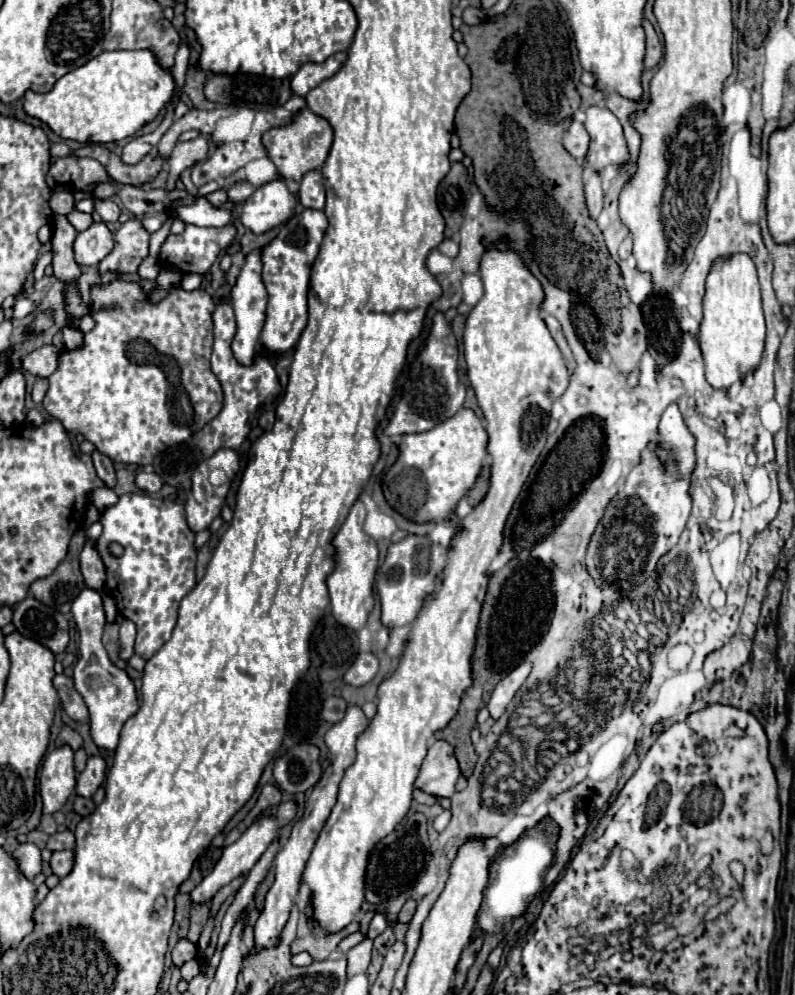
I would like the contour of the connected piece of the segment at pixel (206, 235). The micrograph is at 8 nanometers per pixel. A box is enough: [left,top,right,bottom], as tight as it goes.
[160,225,236,273]

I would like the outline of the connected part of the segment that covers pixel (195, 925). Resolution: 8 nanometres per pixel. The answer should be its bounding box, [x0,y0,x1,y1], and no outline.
[188,901,212,947]

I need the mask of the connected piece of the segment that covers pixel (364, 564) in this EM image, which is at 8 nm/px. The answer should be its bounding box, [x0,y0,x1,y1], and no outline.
[326,499,378,631]

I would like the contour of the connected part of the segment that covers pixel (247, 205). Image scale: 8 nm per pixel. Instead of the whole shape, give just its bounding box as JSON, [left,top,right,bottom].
[242,179,296,233]

